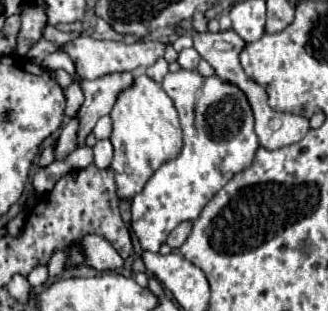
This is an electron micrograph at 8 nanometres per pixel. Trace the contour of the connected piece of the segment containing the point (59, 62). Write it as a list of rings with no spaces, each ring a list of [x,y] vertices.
[[[53,52],[49,54],[43,64],[41,64],[45,70],[57,70],[57,68],[63,68],[65,72],[69,72],[71,76],[75,76],[75,80],[79,80],[79,76],[75,74],[75,64],[71,62],[71,58],[65,54],[65,52]]]

